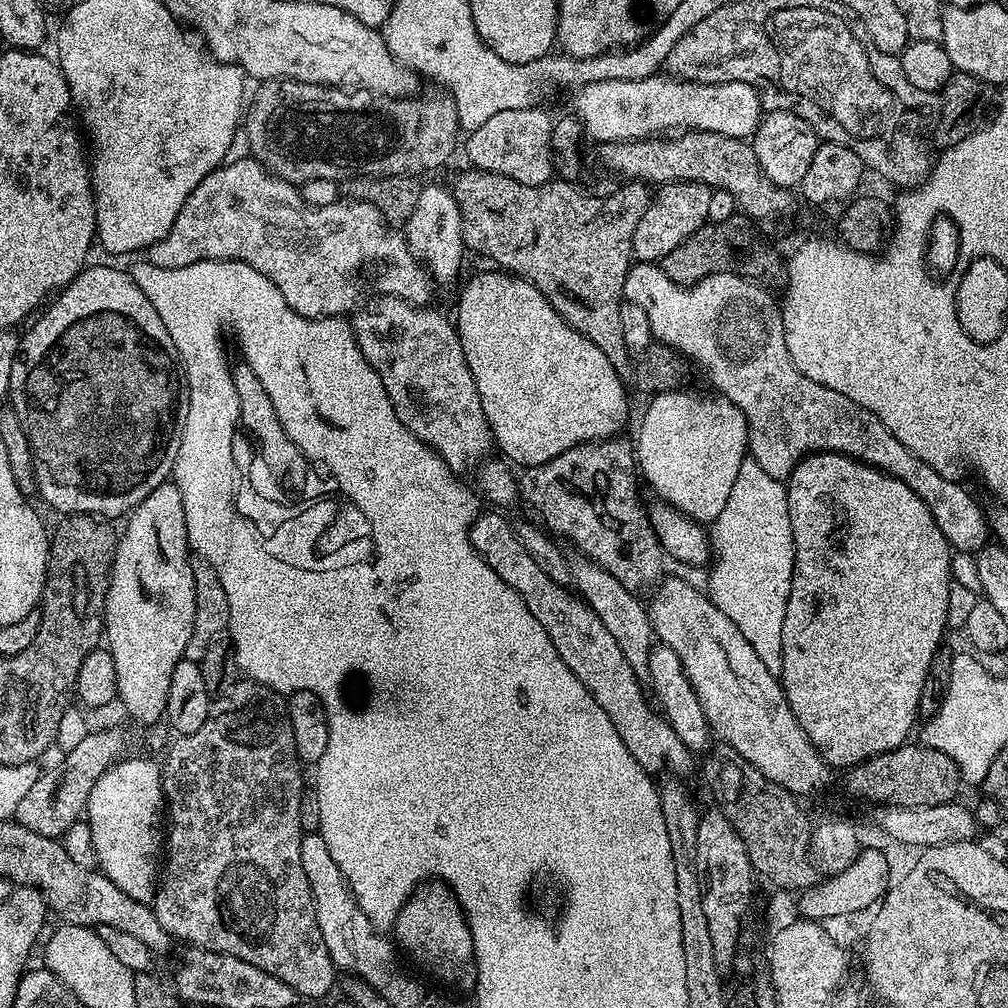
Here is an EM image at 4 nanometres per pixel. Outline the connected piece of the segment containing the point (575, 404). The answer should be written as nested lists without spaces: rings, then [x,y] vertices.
[[[495,271],[480,272],[465,286],[464,293],[461,294],[460,301],[456,304],[456,316],[454,315],[456,334],[462,342],[462,350],[466,362],[470,366],[470,374],[474,374],[474,386],[478,386],[482,410],[486,414],[489,426],[492,427],[492,439],[495,447],[501,448],[505,452],[503,455],[513,465],[531,466],[550,462],[554,458],[558,458],[558,454],[562,454],[568,448],[575,448],[581,442],[595,442],[615,437],[619,433],[616,431],[628,420],[628,396],[624,393],[624,380],[611,365],[610,358],[602,350],[598,350],[598,346],[594,346],[594,342],[590,342],[590,338],[586,338],[581,332],[571,328],[530,281],[524,280],[521,276],[513,276],[511,272]]]

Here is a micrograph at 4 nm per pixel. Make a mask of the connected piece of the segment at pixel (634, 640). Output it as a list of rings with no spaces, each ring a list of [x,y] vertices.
[[[576,558],[570,564],[572,570],[572,584],[584,603],[590,605],[594,614],[610,630],[614,642],[622,649],[622,655],[626,662],[634,670],[636,679],[644,682],[648,679],[648,656],[654,647],[654,633],[652,623],[648,621],[648,611],[635,591],[629,590],[625,584],[618,582],[616,578],[607,572],[602,566],[598,566],[593,560],[587,558]]]

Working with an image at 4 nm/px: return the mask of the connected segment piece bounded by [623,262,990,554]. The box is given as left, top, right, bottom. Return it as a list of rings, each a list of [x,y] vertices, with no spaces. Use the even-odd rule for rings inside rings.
[[[636,262],[628,269],[624,279],[623,299],[646,310],[653,341],[660,343],[661,340],[668,347],[665,349],[683,356],[685,361],[693,365],[696,363],[716,387],[713,389],[729,404],[738,406],[746,425],[746,436],[748,432],[751,459],[756,460],[758,466],[762,466],[762,470],[770,474],[770,478],[787,481],[796,465],[813,452],[841,452],[861,464],[868,464],[888,476],[906,482],[906,486],[910,486],[910,490],[914,490],[914,494],[918,494],[918,498],[926,502],[934,522],[938,522],[938,530],[942,530],[946,542],[957,553],[976,554],[980,551],[990,540],[988,520],[982,504],[956,481],[959,479],[949,478],[941,469],[931,468],[926,462],[922,462],[874,413],[861,404],[855,404],[850,398],[845,398],[843,394],[819,386],[815,378],[803,376],[800,369],[792,365],[790,336],[784,327],[784,313],[778,305],[777,297],[775,300],[760,284],[763,283],[747,276],[739,276],[736,272],[719,272],[702,278],[694,285],[685,286],[666,278],[659,263]]]

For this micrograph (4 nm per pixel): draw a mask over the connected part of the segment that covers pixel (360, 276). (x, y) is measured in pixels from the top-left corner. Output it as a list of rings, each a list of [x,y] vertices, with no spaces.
[[[251,158],[233,164],[225,162],[202,178],[178,210],[170,232],[147,249],[146,260],[163,268],[190,266],[203,260],[241,260],[270,278],[285,302],[307,320],[322,320],[326,316],[344,318],[365,302],[382,296],[396,296],[424,306],[431,301],[428,299],[434,289],[433,281],[426,278],[425,269],[409,250],[408,241],[384,221],[384,215],[374,205],[358,200],[313,208],[304,203],[297,185],[273,176]]]

